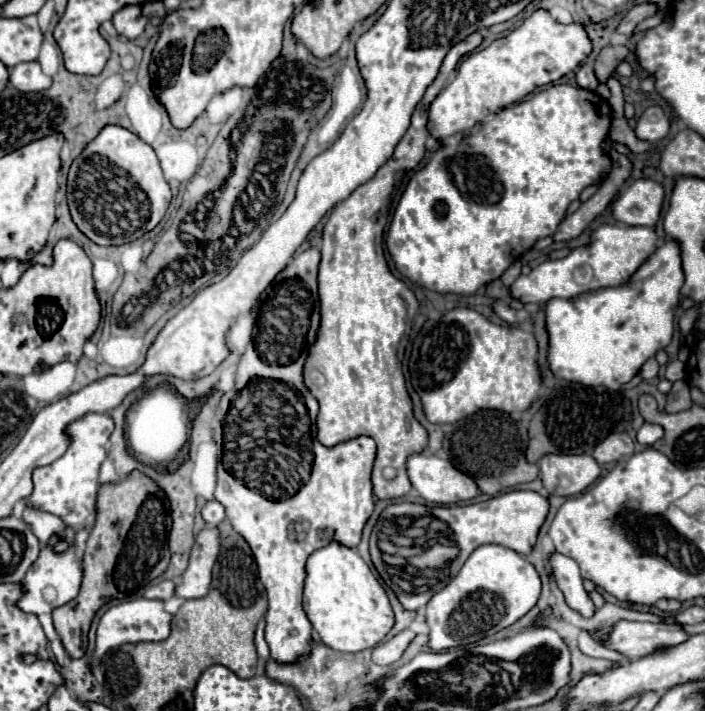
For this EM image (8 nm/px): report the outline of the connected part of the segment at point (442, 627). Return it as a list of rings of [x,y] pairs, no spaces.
[[[482,545],[468,557],[460,573],[428,601],[426,623],[430,627],[430,647],[438,653],[448,647],[478,643],[526,615],[538,597],[540,575],[532,563],[502,545]]]

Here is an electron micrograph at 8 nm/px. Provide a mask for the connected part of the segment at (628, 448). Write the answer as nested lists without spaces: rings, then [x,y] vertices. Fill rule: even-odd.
[[[612,433],[594,449],[594,459],[600,465],[604,465],[618,461],[622,455],[632,455],[632,453],[634,453],[634,441],[626,433]]]

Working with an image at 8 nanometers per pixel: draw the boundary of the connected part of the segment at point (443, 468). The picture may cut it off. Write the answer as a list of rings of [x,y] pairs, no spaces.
[[[412,455],[408,457],[408,477],[414,489],[436,505],[454,505],[474,499],[480,489],[464,473],[460,473],[450,461],[436,455]]]

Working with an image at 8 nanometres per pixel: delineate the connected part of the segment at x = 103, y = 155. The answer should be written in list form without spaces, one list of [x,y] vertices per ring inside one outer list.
[[[106,125],[74,159],[68,173],[68,207],[76,227],[96,245],[126,245],[152,231],[172,199],[150,145],[124,127]]]

